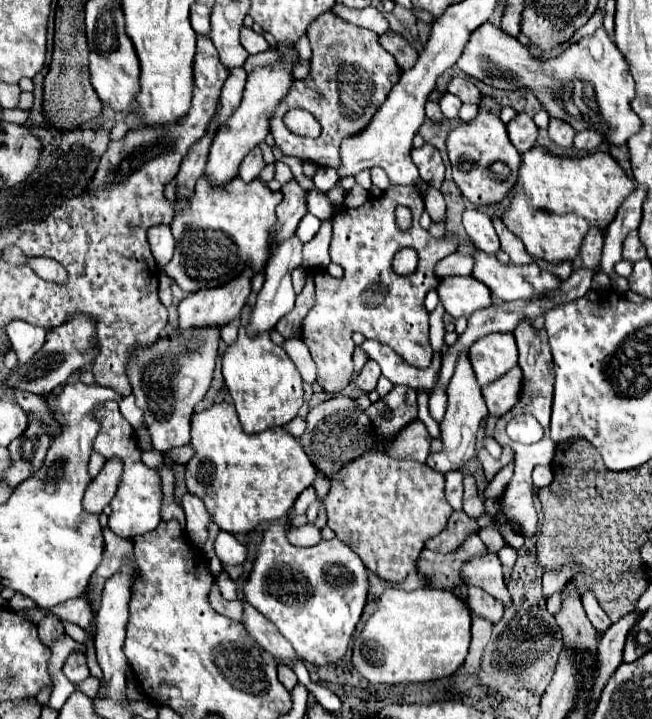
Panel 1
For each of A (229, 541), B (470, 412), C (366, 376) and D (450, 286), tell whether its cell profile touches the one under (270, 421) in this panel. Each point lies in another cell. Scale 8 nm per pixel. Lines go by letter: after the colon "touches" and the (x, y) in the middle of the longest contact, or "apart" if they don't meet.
A: apart
B: apart
C: apart
D: apart

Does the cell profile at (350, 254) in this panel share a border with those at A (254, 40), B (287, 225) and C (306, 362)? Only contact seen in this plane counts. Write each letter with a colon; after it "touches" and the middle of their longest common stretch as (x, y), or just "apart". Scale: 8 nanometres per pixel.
A: apart
B: apart
C: touches (312, 358)

